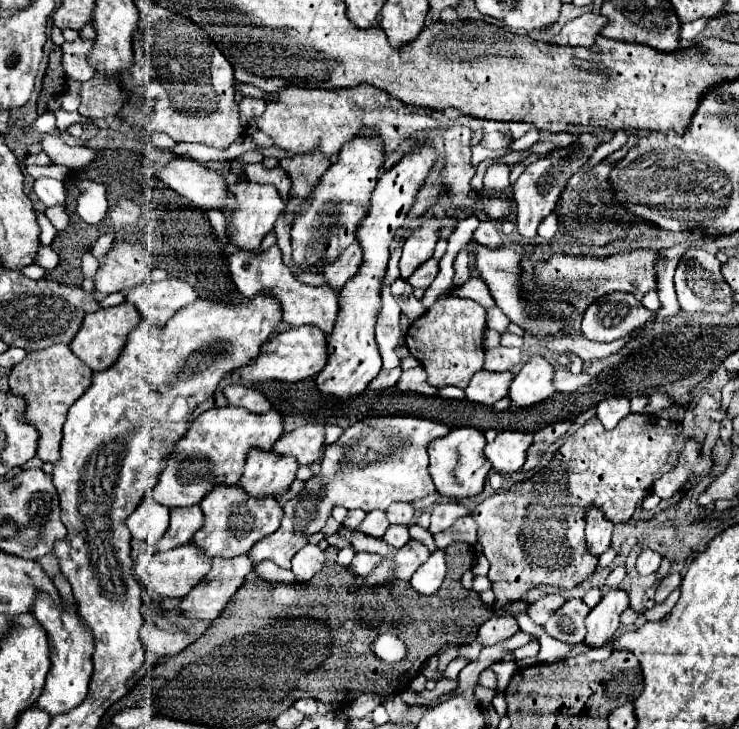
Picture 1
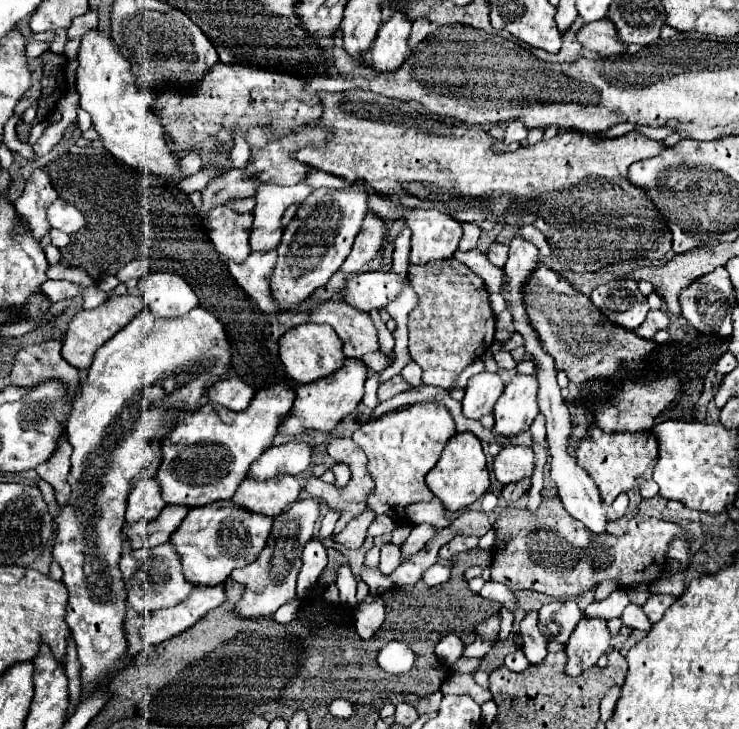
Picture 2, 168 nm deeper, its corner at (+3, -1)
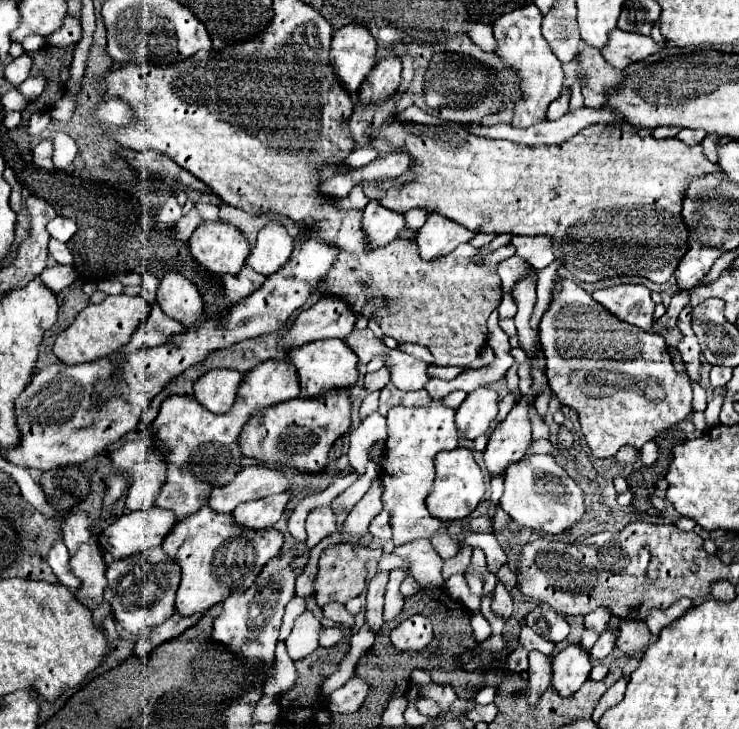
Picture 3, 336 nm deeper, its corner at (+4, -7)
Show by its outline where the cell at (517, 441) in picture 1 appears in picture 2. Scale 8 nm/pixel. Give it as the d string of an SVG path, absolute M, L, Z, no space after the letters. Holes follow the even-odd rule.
M504 446L494 460L494 476L500 484L518 484L532 476L536 456L530 446Z

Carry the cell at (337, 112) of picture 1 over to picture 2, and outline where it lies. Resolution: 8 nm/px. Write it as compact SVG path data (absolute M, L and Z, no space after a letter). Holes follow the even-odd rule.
M322 92L320 98L324 114L316 124L332 126L334 134L326 148L314 150L308 146L294 154L300 162L306 162L316 170L348 182L364 180L366 186L378 194L400 200L406 208L438 208L458 222L472 222L482 230L490 230L490 222L516 226L532 224L544 232L560 268L576 274L598 272L608 264L626 260L660 260L672 250L672 234L666 220L650 202L648 194L628 182L630 164L658 156L666 148L662 140L630 132L596 142L592 134L568 130L556 134L552 140L540 140L534 146L520 146L512 152L494 152L494 136L482 128L466 128L462 122L454 122L454 118L438 118L418 102L398 102L368 92Z

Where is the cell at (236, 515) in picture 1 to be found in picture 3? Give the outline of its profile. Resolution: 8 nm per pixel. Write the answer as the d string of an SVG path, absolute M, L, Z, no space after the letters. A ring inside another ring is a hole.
M203 506L197 514L179 520L165 536L163 540L165 554L171 556L181 566L181 586L177 590L177 602L175 602L175 610L181 612L181 616L191 616L193 612L205 612L213 604L223 602L225 596L229 596L229 592L243 592L245 588L253 586L253 580L257 578L261 568L281 552L283 534L279 530L265 528L265 530L257 530L255 536L241 536L243 530L245 528L233 524L231 514L217 514L213 512L213 508Z

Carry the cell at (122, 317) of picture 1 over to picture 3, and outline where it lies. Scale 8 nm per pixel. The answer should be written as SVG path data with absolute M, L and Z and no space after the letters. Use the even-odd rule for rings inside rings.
M125 294L107 296L101 304L89 304L77 314L75 322L57 336L53 352L61 362L69 366L109 356L113 350L129 342L131 334L137 330L137 326L145 320L147 314L149 314L149 304L141 296L125 296Z

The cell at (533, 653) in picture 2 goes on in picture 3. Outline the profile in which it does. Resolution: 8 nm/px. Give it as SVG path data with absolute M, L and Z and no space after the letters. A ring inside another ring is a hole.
M531 650L529 652L529 702L535 704L543 690L547 690L547 686L551 684L551 660L549 656L541 654L539 650Z

